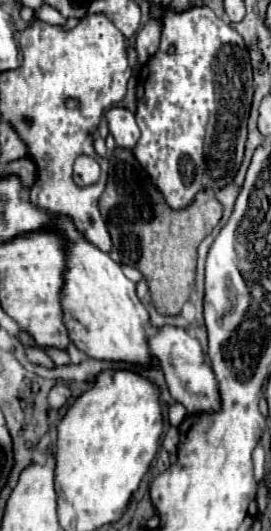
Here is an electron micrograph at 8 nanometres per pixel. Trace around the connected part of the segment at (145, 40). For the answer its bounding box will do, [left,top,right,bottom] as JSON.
[136,17,162,65]

